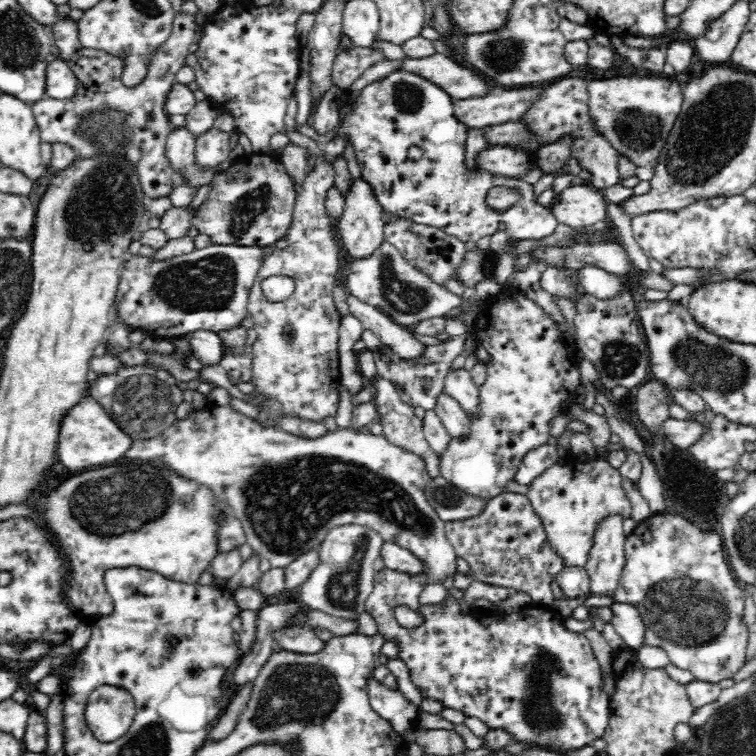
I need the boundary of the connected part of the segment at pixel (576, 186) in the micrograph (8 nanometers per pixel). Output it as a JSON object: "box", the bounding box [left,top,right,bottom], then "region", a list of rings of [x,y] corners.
{"box":[550,180,608,227],"region":[[[583,180],[566,187],[550,209],[559,223],[571,227],[589,227],[608,222],[606,198]]]}

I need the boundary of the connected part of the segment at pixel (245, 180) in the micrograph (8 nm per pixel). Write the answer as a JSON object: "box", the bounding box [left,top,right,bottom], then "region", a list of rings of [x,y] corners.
{"box":[190,152,295,247],"region":[[[261,152],[245,153],[232,164],[231,168],[214,178],[210,184],[210,190],[206,192],[206,198],[198,206],[198,212],[190,220],[190,224],[200,234],[206,234],[214,246],[254,245],[264,247],[286,238],[292,222],[295,202],[295,185],[279,158]]]}

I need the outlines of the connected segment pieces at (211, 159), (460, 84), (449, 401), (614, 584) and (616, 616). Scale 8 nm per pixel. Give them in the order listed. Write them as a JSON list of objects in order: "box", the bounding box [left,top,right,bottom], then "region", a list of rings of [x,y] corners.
[{"box":[195,126,230,167],"region":[[[212,126],[202,136],[195,138],[195,149],[200,167],[216,167],[226,161],[230,154],[230,132]]]},{"box":[396,52,490,100],"region":[[[438,52],[422,59],[406,56],[404,59],[396,60],[396,64],[399,64],[396,71],[422,76],[444,89],[454,100],[472,99],[490,92],[486,87],[486,81],[479,80],[479,76],[474,72],[462,68],[452,58]]]},{"box":[435,393,471,439],"region":[[[442,393],[437,400],[435,413],[444,423],[452,439],[467,439],[471,433],[471,420],[466,413],[454,402],[454,399]]]},{"box":[584,516,626,596],"region":[[[610,516],[598,527],[584,567],[590,578],[591,594],[613,596],[618,590],[626,566],[626,540],[622,516]]]},{"box":[610,602,646,650],"region":[[[616,602],[610,607],[613,612],[610,622],[627,647],[638,650],[646,645],[646,627],[636,607]]]}]

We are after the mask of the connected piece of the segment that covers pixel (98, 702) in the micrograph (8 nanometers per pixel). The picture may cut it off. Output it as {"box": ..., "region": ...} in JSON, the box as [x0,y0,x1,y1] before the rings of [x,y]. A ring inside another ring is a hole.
{"box":[84,684,137,743],"region":[[[102,684],[88,696],[84,720],[100,743],[113,743],[124,736],[137,713],[134,697],[122,687]]]}

